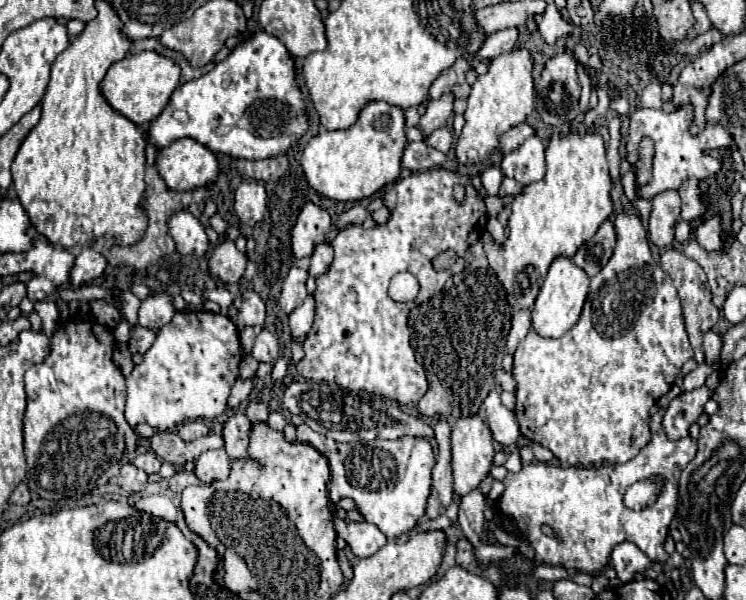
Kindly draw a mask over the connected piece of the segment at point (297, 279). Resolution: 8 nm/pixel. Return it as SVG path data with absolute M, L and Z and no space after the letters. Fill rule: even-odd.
M291 267L289 275L285 277L281 297L279 297L279 305L287 315L291 315L291 311L297 309L305 301L305 297L307 297L305 279L307 279L307 271L299 269L299 267Z

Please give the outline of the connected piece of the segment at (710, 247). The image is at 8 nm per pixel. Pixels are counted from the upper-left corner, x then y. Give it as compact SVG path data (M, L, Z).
M717 217L711 221L705 221L703 225L699 225L695 237L699 245L705 247L707 251L719 251L723 245L721 243L721 221Z

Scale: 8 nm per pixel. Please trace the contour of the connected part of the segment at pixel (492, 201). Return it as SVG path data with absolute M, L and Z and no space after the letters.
M486 196L484 199L487 215L489 217L496 217L503 208L514 200L514 196L499 197Z

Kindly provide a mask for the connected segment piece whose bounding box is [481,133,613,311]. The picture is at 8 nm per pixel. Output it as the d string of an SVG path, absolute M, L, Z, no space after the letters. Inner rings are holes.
M595 133L553 135L547 145L545 161L547 161L545 177L537 183L531 183L515 197L513 211L509 217L509 235L505 237L505 241L497 243L489 231L485 231L481 235L489 267L495 271L497 279L505 287L507 303L515 311L531 309L537 299L537 293L545 281L549 265L557 257L573 257L577 253L577 249L583 243L587 243L595 235L597 227L613 213L613 203L611 203L613 185L611 185L607 157L605 157L605 141L601 139L601 135L595 135Z

